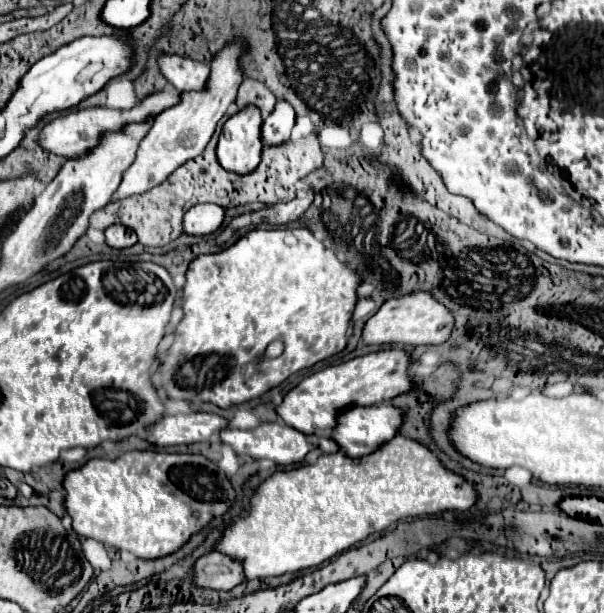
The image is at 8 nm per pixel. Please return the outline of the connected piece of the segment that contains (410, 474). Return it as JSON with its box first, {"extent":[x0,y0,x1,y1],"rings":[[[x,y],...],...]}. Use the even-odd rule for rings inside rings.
{"extent":[216,435,478,579],"rings":[[[396,435],[390,443],[382,445],[376,453],[352,459],[342,451],[334,455],[320,455],[318,463],[304,465],[292,471],[278,471],[266,479],[250,501],[250,513],[228,527],[216,545],[222,551],[244,565],[244,573],[250,579],[276,577],[284,573],[316,567],[338,553],[344,553],[352,545],[364,541],[372,533],[386,531],[400,519],[434,515],[440,511],[466,511],[478,501],[478,491],[464,477],[448,471],[440,459],[422,443]]]}

